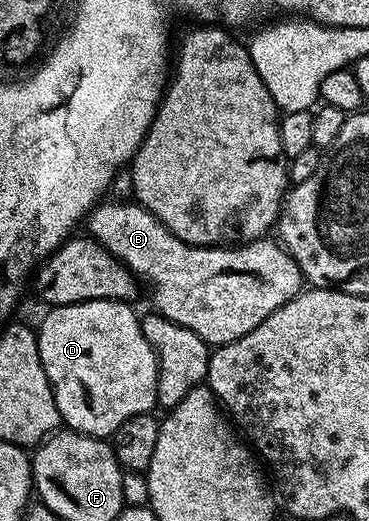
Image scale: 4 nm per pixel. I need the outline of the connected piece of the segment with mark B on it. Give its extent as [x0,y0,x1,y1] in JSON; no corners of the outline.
[88,202,303,347]

